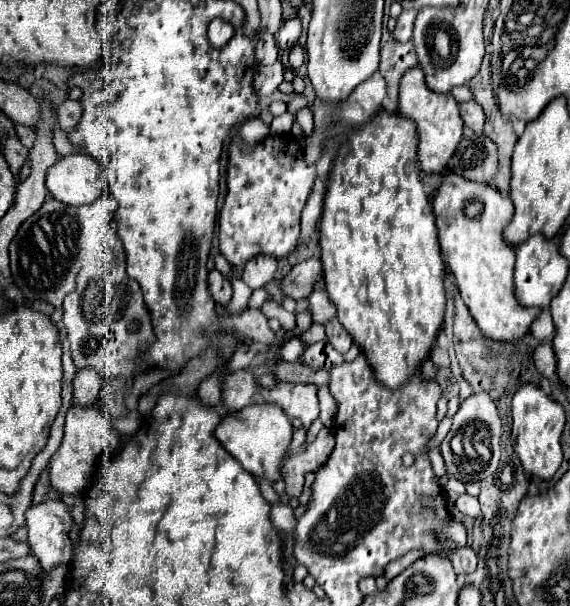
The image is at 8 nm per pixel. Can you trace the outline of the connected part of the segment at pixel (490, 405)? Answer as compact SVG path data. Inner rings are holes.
M483 391L469 395L461 403L459 411L453 415L453 425L451 425L449 435L455 435L463 425L473 423L473 419L477 419L477 417L483 417L483 423L499 423L499 431L493 429L491 433L497 433L493 437L501 437L501 417L499 417L497 405L489 397L489 393L483 393Z

